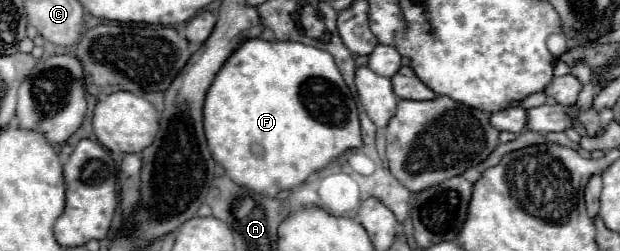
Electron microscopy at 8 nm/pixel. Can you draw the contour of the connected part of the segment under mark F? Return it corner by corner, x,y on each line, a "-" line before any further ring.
243,41
207,91
203,127
213,159
225,169
227,177
265,197
301,187
309,175
325,169
345,151
363,145
355,99
333,57
317,47
293,41

